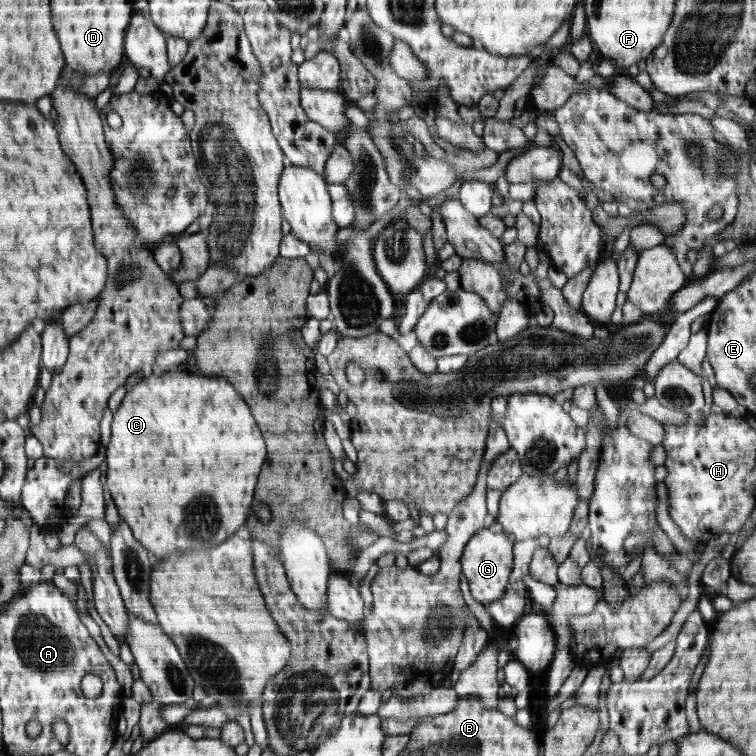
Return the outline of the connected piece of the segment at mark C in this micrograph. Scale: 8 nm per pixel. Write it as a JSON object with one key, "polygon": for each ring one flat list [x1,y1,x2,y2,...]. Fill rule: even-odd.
{"polygon":[[187,369,170,370,160,375,150,372,140,383,126,392,120,406,116,412,113,412,110,442,104,448,107,467,106,486,117,506,120,519,131,528,134,538,146,548,154,560,167,559,172,552,186,552,188,548,194,548,194,544,200,544,200,548,218,546,234,535,236,530,246,522,246,518,251,516,252,504,255,502,254,488,257,487,262,464,266,462,265,438,262,438,263,434,260,434,256,424,258,422,254,422,246,402,242,400,242,394,234,390,234,386,226,378,195,374]]}

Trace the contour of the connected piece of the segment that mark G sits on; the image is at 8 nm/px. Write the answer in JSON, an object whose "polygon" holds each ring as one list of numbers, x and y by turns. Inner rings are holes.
{"polygon":[[484,527,478,530,464,547,463,554,463,572,468,584,472,597,485,606,502,599,502,594,508,584,508,576,512,570,512,542,510,535,502,534,502,530,488,530]]}

